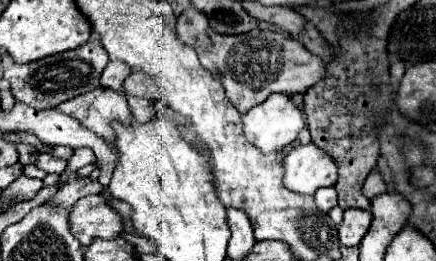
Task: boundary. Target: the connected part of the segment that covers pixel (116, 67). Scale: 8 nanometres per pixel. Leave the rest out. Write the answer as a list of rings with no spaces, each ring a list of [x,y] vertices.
[[[110,62],[106,68],[104,68],[104,74],[102,74],[102,80],[100,84],[114,90],[114,92],[124,92],[122,84],[124,80],[130,76],[130,68],[124,64],[124,62]]]

